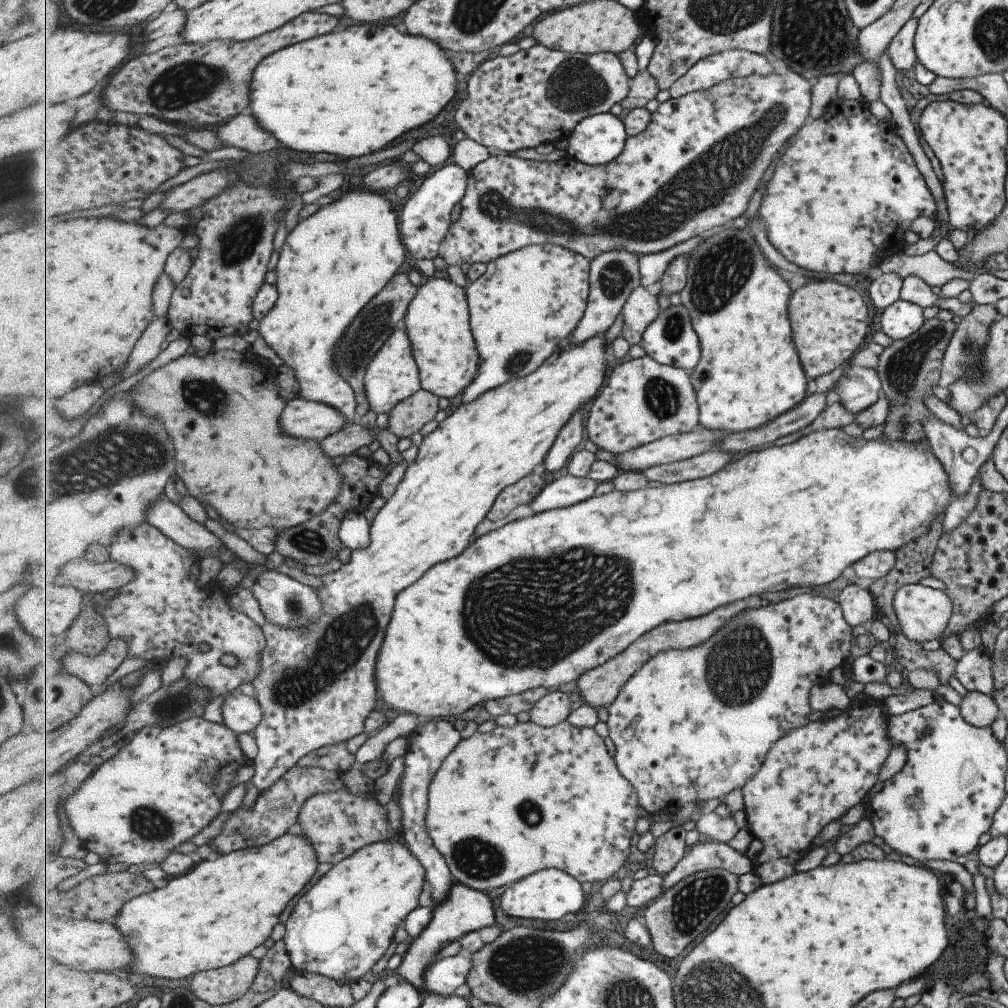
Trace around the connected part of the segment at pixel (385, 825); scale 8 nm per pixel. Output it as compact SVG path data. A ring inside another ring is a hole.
M344 786L335 792L315 794L303 806L296 827L299 833L307 836L317 850L320 862L337 865L353 856L355 852L375 842L389 842L394 839L395 828L389 820L389 810L379 804L373 795L357 796Z

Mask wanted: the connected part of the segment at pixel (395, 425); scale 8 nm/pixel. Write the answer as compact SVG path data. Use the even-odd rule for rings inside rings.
M421 389L399 402L389 413L388 430L398 438L409 438L423 430L439 412L439 397Z

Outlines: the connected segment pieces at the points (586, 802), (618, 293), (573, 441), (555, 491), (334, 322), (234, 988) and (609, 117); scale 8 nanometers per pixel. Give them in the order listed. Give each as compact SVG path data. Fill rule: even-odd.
M529 720L517 722L512 727L496 726L487 733L475 732L469 738L462 739L458 747L450 754L441 770L431 783L429 808L427 808L427 828L439 852L446 858L447 864L456 878L471 888L489 892L493 888L510 886L527 876L547 868L559 868L574 876L579 882L599 884L613 878L629 858L629 838L635 833L639 817L639 796L630 780L621 774L614 755L607 752L605 740L595 732L595 728L575 728L569 720L555 726L541 726Z
M613 250L613 252L605 252L605 254L591 260L590 302L587 305L586 314L579 322L579 326L575 328L575 332L570 336L573 344L577 344L577 346L585 344L587 340L605 334L615 324L615 320L623 312L626 302L630 299L635 288L641 286L642 276L639 258L641 258L639 254Z
M579 410L563 427L554 447L546 456L544 463L547 464L549 472L559 472L563 466L568 466L569 460L575 454L575 450L585 440L585 432L587 432L587 427L585 428L585 412Z
M567 473L548 484L535 498L535 504L530 506L537 514L569 507L594 497L597 486L599 482L590 476L579 478Z
M368 187L346 190L325 206L321 206L309 218L299 221L289 232L281 248L279 264L276 266L279 300L275 308L260 320L259 335L271 346L285 364L295 370L301 384L301 399L329 404L343 412L351 423L358 422L358 397L354 388L335 368L337 346L343 340L349 326L355 322L359 312L394 279L407 260L399 218L384 193L373 192Z
M251 954L245 955L235 964L199 972L193 977L191 990L209 1004L229 1004L250 991L260 968L258 958Z
M611 113L593 115L575 128L567 154L591 165L611 163L623 154L629 138L625 120Z

